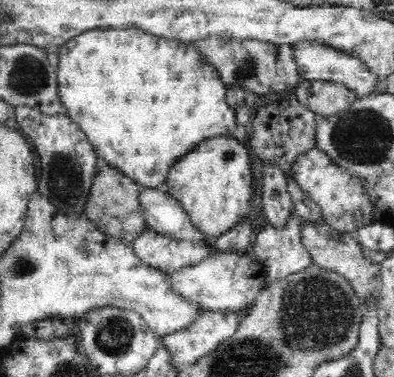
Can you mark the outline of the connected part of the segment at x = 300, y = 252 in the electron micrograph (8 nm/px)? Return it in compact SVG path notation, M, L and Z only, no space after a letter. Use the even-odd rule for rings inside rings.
M295 212L280 226L267 221L258 230L251 252L254 254L253 258L265 268L269 282L279 281L286 276L290 276L290 274L306 270L308 266L314 265L314 257L310 254L308 247L304 245L302 232L304 232L304 219L300 218Z

